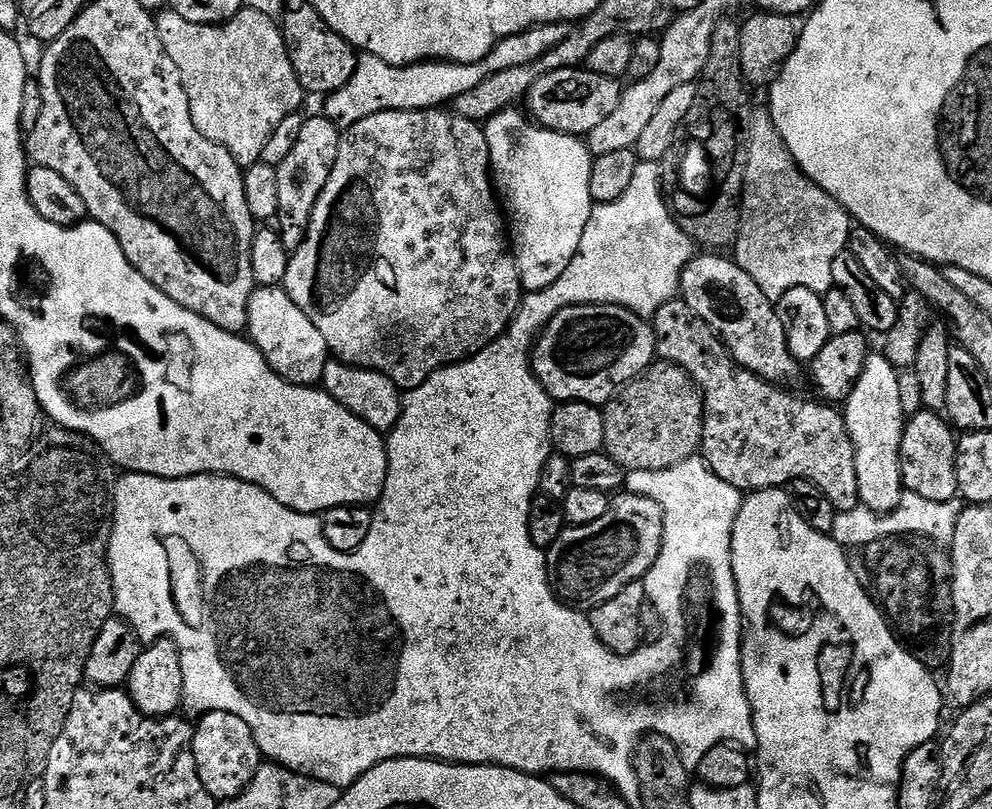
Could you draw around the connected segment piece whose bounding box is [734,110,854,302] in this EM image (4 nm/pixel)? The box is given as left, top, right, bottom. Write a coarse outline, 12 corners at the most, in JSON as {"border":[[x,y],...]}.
{"border":[[753,111],[734,259],[766,298],[834,287],[854,221]]}

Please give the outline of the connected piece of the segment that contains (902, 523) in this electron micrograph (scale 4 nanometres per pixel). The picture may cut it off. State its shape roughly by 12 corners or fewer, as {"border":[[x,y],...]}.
{"border":[[913,492],[892,512],[861,506],[837,513],[837,545],[865,548],[878,538],[922,535],[952,541],[963,507]]}

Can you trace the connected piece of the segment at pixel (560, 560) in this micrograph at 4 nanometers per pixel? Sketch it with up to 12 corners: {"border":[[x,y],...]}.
{"border":[[613,495],[547,549],[552,591],[595,606],[647,577],[664,515]]}

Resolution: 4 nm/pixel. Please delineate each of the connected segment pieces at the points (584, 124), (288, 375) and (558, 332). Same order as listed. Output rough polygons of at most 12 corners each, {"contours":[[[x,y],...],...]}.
{"contours":[[[584,66],[530,86],[531,119],[584,138],[614,113],[621,81]],[[257,287],[247,335],[292,384],[316,386],[326,338],[283,287]],[[571,304],[536,337],[553,401],[603,406],[656,359],[645,317]]]}

